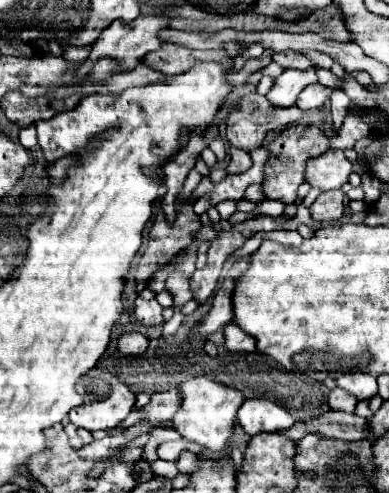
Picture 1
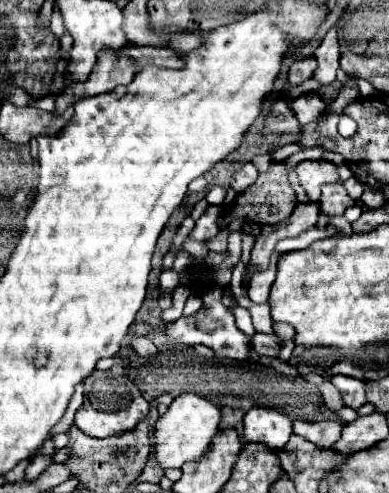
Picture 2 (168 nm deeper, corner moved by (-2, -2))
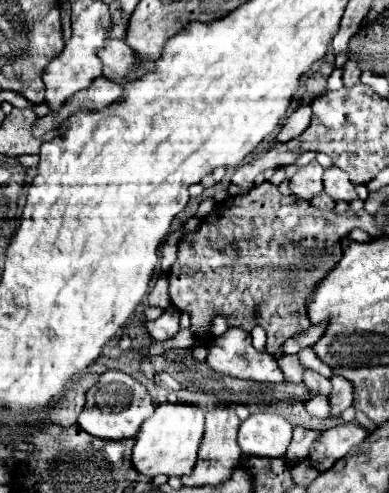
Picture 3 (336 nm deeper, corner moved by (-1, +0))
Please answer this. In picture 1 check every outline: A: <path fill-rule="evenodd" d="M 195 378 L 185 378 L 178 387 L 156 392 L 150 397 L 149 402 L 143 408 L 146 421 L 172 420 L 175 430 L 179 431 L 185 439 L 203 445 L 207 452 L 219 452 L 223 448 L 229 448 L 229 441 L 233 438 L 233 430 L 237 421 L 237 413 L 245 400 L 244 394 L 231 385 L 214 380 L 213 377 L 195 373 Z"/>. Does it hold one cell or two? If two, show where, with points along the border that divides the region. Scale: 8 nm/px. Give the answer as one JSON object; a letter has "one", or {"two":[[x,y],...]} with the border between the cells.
{"A":{"two":[[178,387],[181,401],[172,419]]}}

